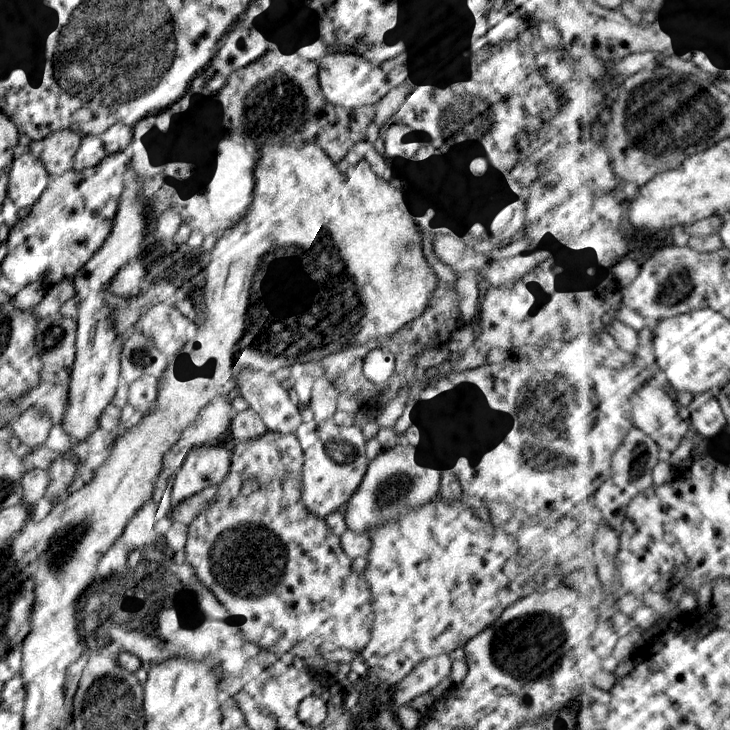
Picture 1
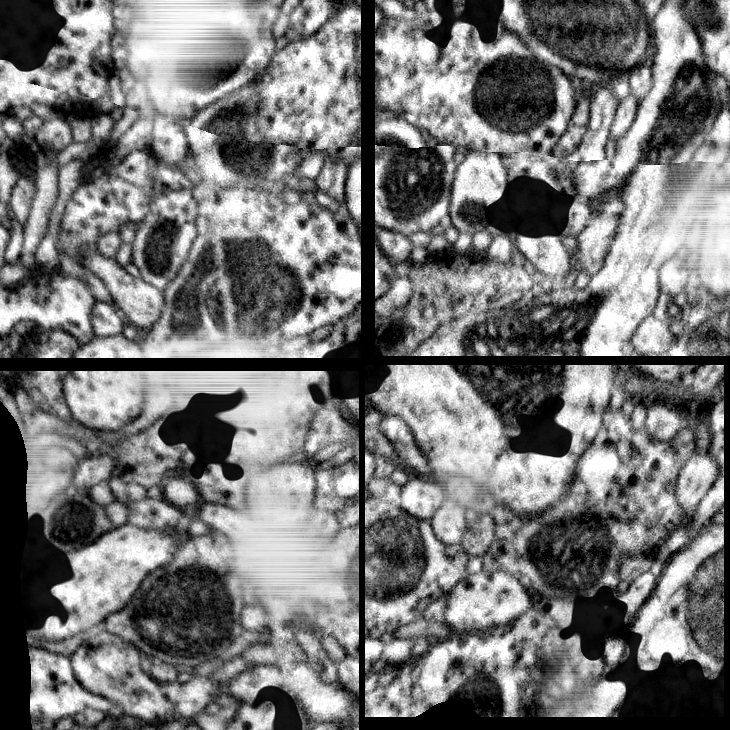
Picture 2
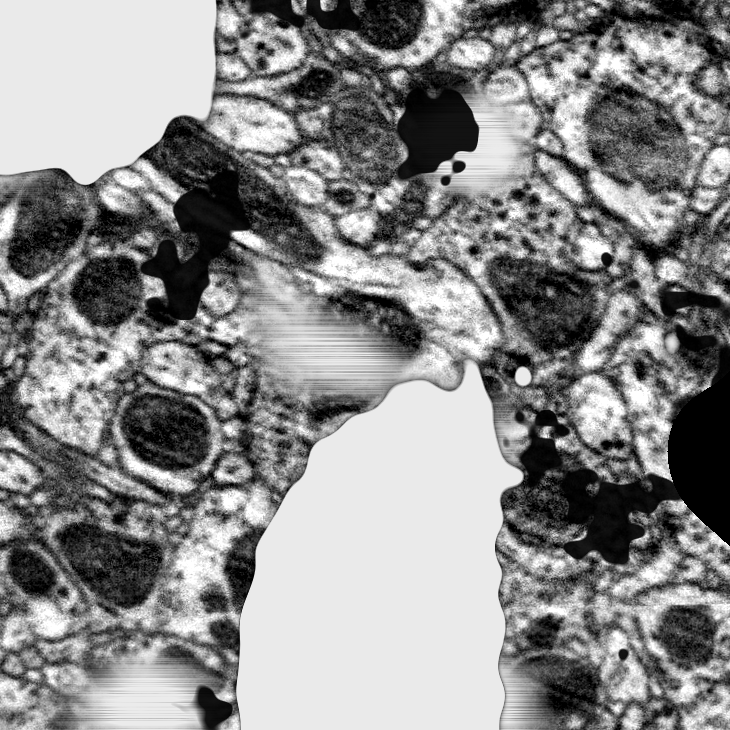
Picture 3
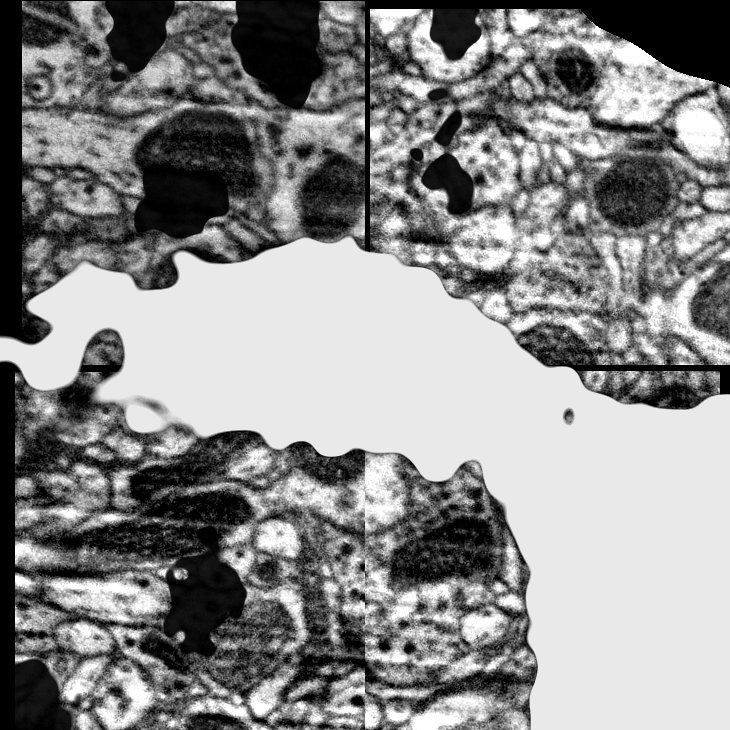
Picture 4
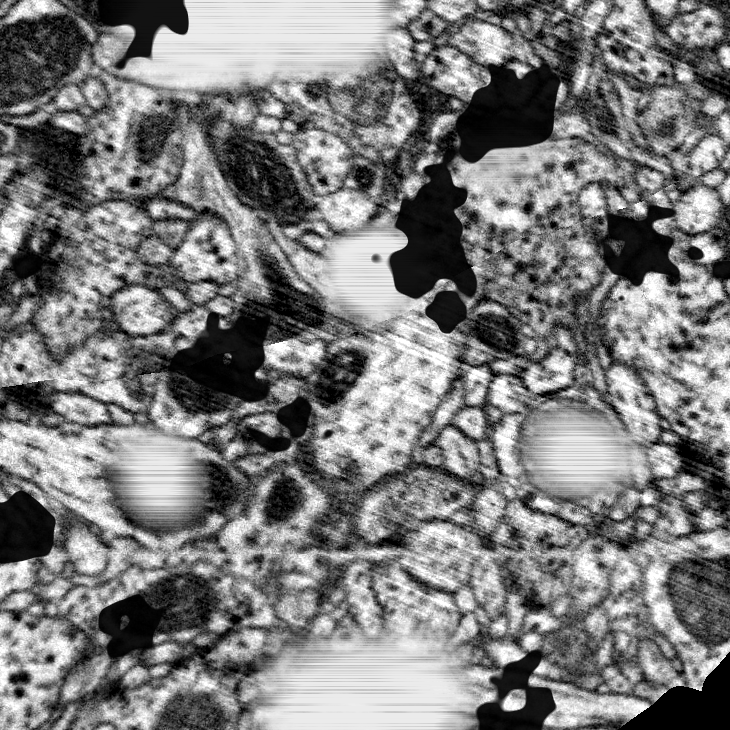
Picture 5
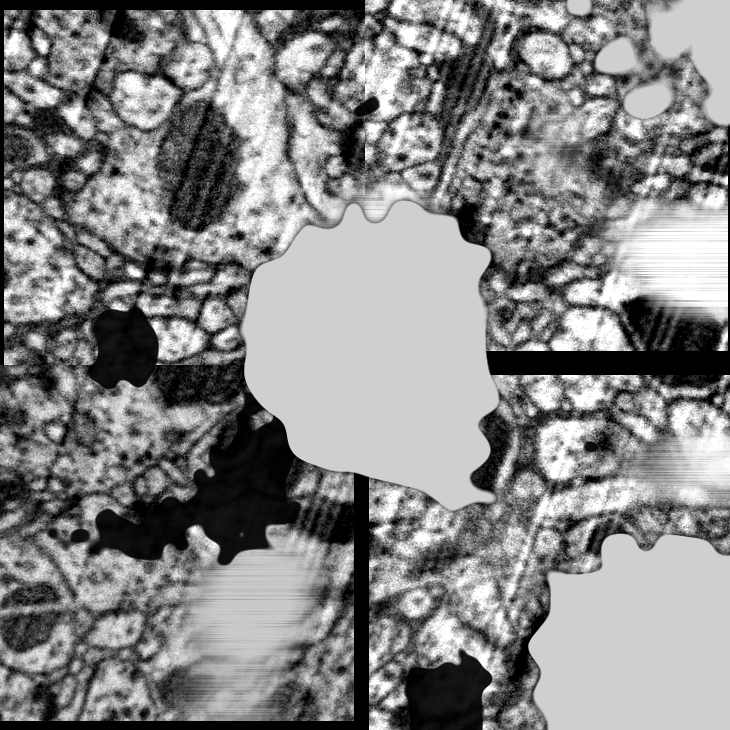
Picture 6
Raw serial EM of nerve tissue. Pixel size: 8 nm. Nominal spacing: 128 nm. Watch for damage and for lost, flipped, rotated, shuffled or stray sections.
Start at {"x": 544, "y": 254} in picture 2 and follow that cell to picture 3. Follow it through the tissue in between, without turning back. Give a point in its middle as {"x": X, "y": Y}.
{"x": 233, "y": 328}

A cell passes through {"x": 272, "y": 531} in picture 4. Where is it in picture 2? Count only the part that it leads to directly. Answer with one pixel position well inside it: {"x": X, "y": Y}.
{"x": 651, "y": 337}

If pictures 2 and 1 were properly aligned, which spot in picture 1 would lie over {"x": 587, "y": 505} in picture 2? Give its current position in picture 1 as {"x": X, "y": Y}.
{"x": 247, "y": 167}

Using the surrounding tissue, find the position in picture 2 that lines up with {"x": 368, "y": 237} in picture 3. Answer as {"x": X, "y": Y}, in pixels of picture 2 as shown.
{"x": 630, "y": 349}

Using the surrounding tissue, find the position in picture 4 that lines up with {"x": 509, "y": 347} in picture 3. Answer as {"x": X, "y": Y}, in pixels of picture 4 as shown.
{"x": 441, "y": 505}

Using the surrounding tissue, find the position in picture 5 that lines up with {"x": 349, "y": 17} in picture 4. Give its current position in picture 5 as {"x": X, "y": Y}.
{"x": 229, "y": 679}

